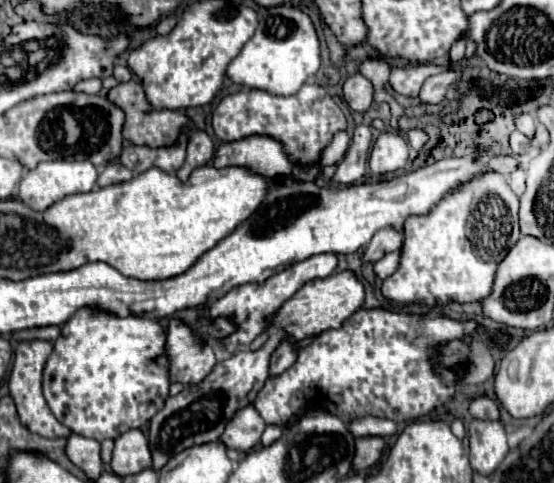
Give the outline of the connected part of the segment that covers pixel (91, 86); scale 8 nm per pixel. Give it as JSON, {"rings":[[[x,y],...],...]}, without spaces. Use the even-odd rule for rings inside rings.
{"rings":[[[92,78],[92,80],[82,80],[82,82],[78,82],[78,84],[72,88],[72,92],[98,94],[98,92],[100,92],[100,88],[102,88],[102,80],[98,80],[98,78]]]}

